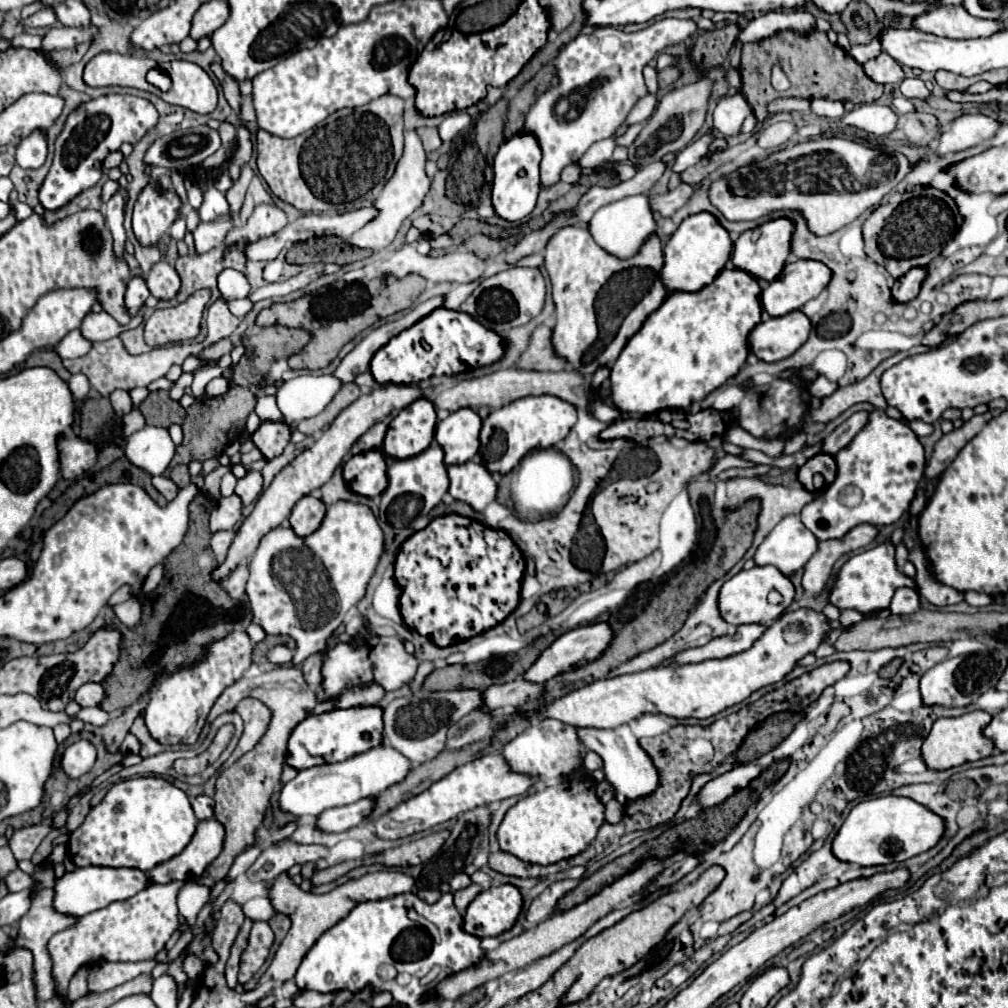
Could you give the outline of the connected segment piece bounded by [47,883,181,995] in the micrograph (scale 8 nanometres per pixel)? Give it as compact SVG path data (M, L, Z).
M181 883L169 885L149 885L145 891L133 895L133 899L125 899L125 903L111 903L101 911L93 911L75 925L67 927L65 931L55 933L49 943L47 951L51 957L51 973L55 981L57 995L67 991L71 977L87 965L105 963L105 961L147 961L153 959L171 937L171 933L179 927L179 911L177 911L177 891Z

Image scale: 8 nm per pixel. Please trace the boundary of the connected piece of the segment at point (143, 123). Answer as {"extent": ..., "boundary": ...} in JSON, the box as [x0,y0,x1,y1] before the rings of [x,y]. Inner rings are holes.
{"extent":[39,95,159,211],"boundary":[[[103,95],[103,97],[91,99],[91,101],[83,103],[83,105],[79,105],[77,111],[73,111],[69,115],[69,119],[65,121],[65,129],[57,137],[53,165],[51,165],[51,169],[49,169],[43,185],[39,187],[39,203],[47,211],[57,211],[57,209],[65,207],[67,203],[71,203],[79,193],[83,193],[85,189],[91,189],[101,179],[101,175],[103,175],[101,163],[107,157],[107,153],[117,151],[123,141],[135,141],[137,143],[157,123],[159,123],[157,109],[153,107],[153,103],[149,103],[147,99],[141,99],[141,97],[131,97],[131,95]]]}

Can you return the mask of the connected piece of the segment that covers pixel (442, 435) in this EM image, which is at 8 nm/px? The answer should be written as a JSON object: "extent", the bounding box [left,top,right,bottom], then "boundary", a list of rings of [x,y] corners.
{"extent":[435,409,481,465],"boundary":[[[471,409],[453,411],[435,429],[435,441],[445,453],[445,465],[467,463],[479,449],[481,419]]]}

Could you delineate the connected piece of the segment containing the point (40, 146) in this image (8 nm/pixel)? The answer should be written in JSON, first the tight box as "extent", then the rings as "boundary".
{"extent":[15,129,47,169],"boundary":[[[37,129],[15,147],[15,161],[23,169],[39,169],[47,157],[47,131]]]}

